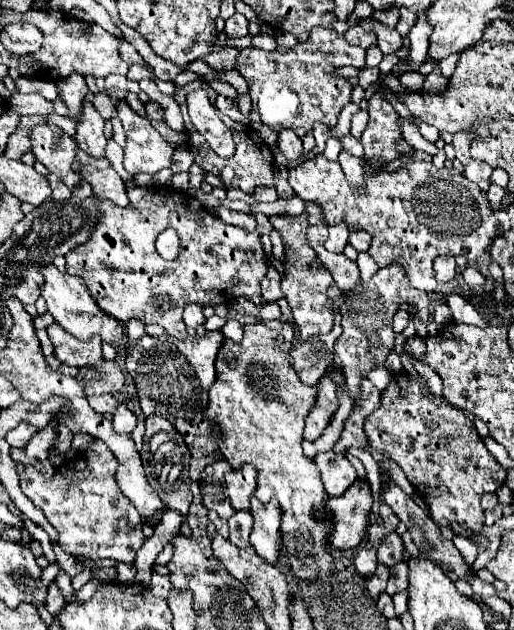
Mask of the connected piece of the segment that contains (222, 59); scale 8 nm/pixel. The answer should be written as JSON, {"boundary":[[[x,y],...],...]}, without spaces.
{"boundary":[[[218,33],[214,49],[212,49],[210,55],[204,57],[204,61],[216,71],[230,71],[230,69],[234,69],[234,59],[236,59],[238,53],[240,53],[240,49],[228,47],[226,45],[226,35]]]}

